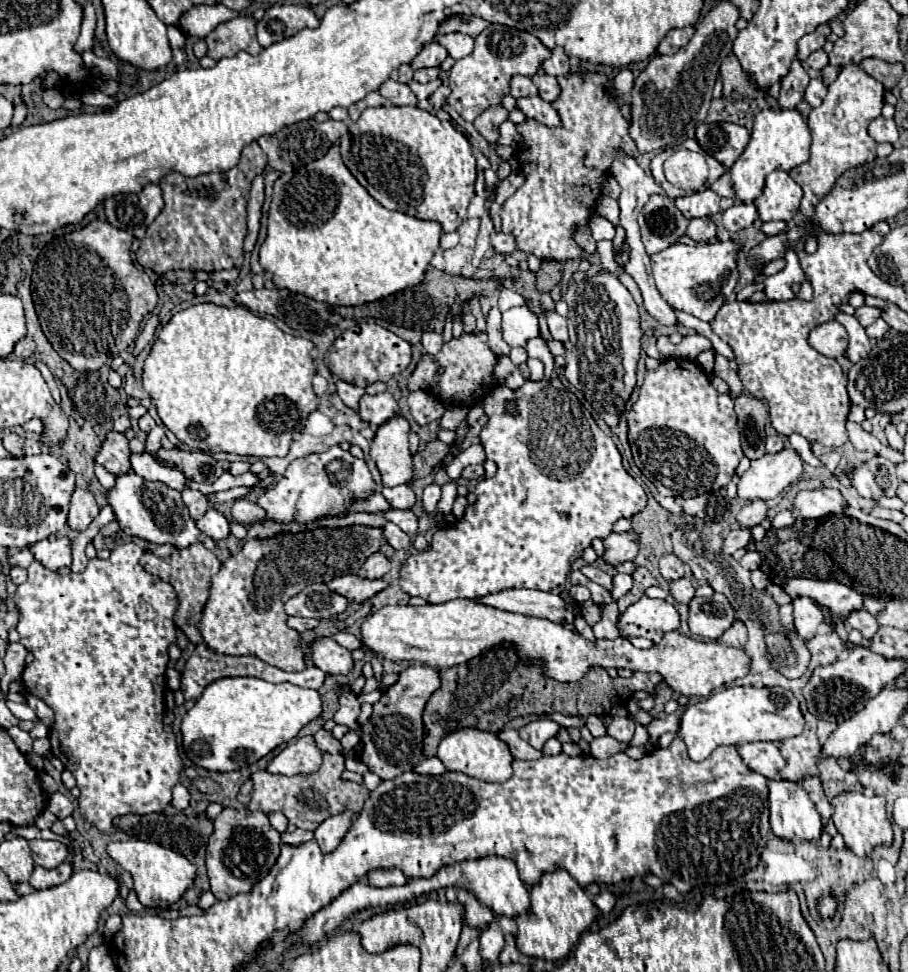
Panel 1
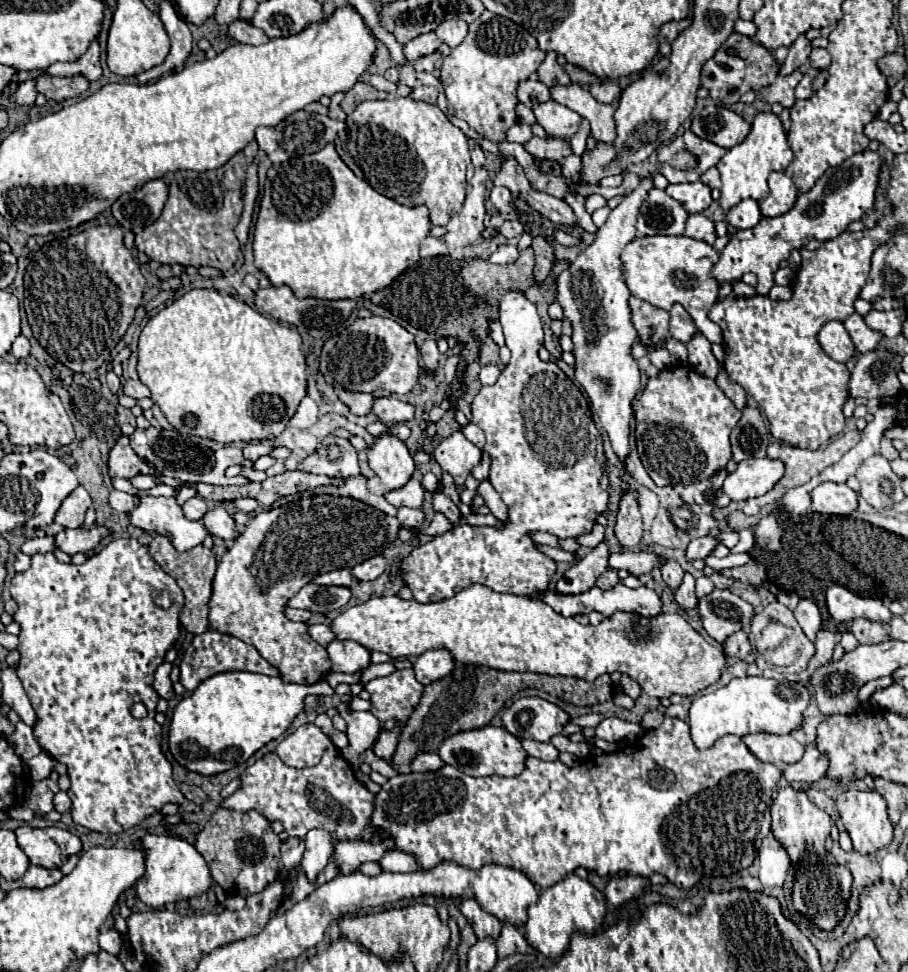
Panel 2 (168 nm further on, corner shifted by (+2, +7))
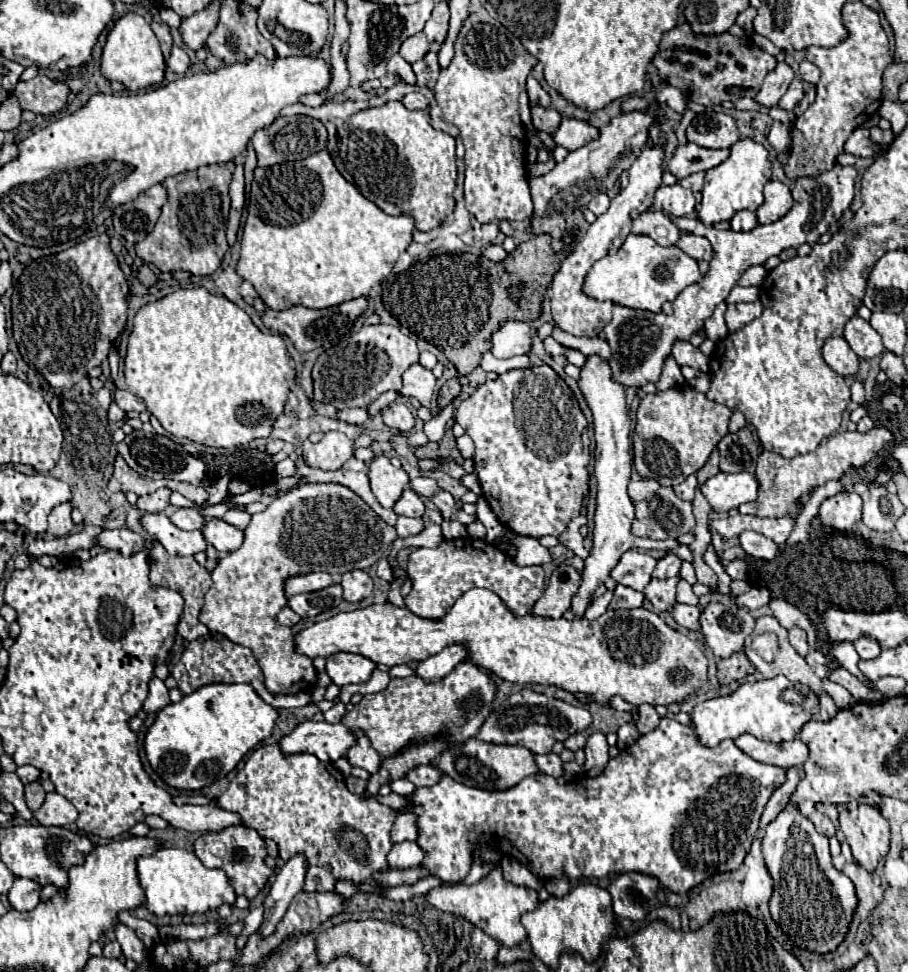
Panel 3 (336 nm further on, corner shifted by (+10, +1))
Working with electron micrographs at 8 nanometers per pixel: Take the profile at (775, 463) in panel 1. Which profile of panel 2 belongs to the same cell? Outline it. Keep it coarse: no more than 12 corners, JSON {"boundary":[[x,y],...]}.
{"boundary":[[749,458],[721,490],[733,502],[763,496],[783,476],[781,460]]}

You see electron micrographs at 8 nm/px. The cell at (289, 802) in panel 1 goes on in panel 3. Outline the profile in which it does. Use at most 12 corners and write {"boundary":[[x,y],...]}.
{"boundary":[[257,748],[217,806],[335,878],[387,868],[397,810]]}

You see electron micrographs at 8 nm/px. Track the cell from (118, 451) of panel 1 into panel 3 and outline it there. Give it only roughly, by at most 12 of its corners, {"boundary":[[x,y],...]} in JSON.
{"boundary":[[115,458],[111,492],[135,492],[137,496],[159,490],[159,480],[139,476]]}

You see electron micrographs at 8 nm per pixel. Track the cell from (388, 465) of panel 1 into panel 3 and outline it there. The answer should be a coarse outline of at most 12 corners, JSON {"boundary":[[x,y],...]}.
{"boundary":[[387,456],[369,464],[371,490],[393,508],[409,486],[403,468]]}

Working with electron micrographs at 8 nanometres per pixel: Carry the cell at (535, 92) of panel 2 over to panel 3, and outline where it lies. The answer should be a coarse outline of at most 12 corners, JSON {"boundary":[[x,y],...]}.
{"boundary":[[529,104],[533,126],[551,134],[561,114],[549,106]]}

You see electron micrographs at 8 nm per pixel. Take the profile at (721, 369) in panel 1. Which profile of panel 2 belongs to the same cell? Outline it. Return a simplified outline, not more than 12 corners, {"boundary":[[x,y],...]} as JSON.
{"boundary":[[723,370],[717,386],[739,410],[747,406],[747,394],[739,384],[727,380]]}

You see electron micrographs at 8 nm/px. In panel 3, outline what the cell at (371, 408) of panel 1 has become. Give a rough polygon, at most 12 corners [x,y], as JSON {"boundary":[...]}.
{"boundary":[[403,402],[381,410],[385,426],[409,432],[415,424]]}

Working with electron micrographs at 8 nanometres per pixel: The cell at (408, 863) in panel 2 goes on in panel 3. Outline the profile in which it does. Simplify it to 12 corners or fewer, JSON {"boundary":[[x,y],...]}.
{"boundary":[[415,842],[395,844],[387,854],[389,868],[415,868],[423,850]]}

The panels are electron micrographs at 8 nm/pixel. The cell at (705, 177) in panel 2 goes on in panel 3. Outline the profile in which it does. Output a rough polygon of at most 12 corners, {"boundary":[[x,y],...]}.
{"boundary":[[705,172],[691,174],[679,184],[689,190],[701,190]]}

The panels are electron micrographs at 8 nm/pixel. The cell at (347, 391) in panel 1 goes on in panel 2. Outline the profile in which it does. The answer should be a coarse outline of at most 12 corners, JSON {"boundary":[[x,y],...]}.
{"boundary":[[339,390],[339,400],[357,416],[373,408],[371,394]]}

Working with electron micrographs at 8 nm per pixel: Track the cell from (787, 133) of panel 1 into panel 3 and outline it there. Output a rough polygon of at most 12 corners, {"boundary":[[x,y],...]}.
{"boundary":[[745,138],[707,170],[699,220],[763,204],[771,158]]}

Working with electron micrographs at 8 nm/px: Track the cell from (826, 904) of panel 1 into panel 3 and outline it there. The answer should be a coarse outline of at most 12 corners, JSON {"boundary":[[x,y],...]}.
{"boundary":[[789,802],[767,826],[773,920],[835,950],[857,896],[827,836]]}

